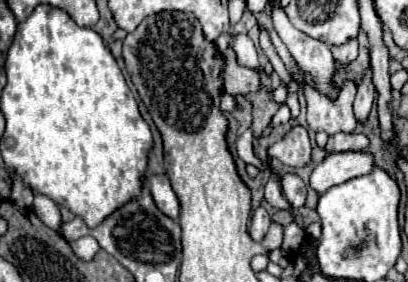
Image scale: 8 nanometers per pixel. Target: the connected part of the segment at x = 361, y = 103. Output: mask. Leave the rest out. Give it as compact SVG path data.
M368 67L364 71L362 83L358 85L356 99L354 99L354 115L356 115L358 121L366 121L366 117L370 113L370 107L374 103L374 95L376 95L376 89L374 89L374 83L372 83L372 71Z

